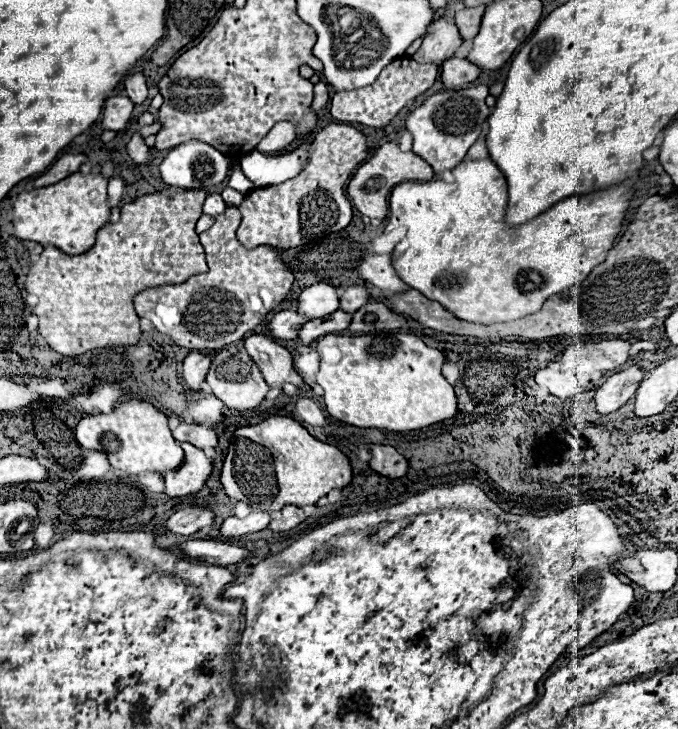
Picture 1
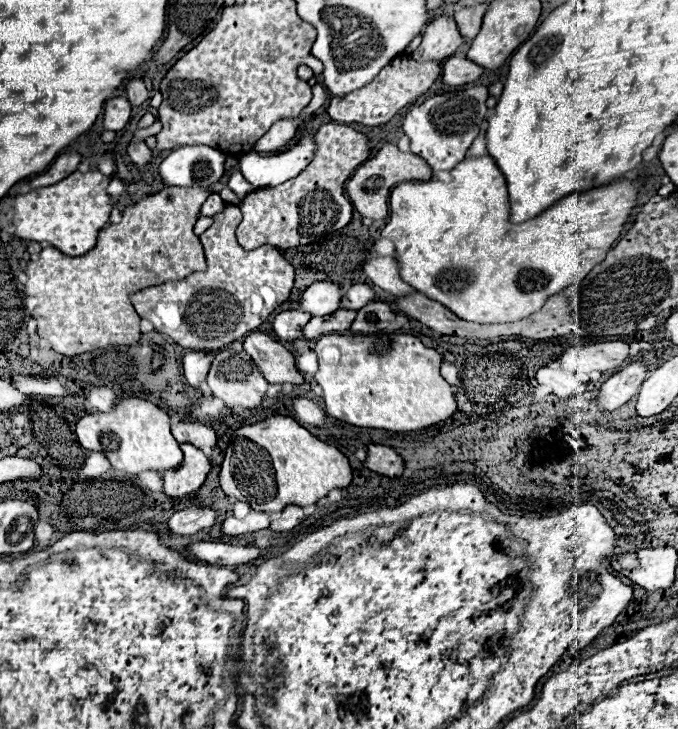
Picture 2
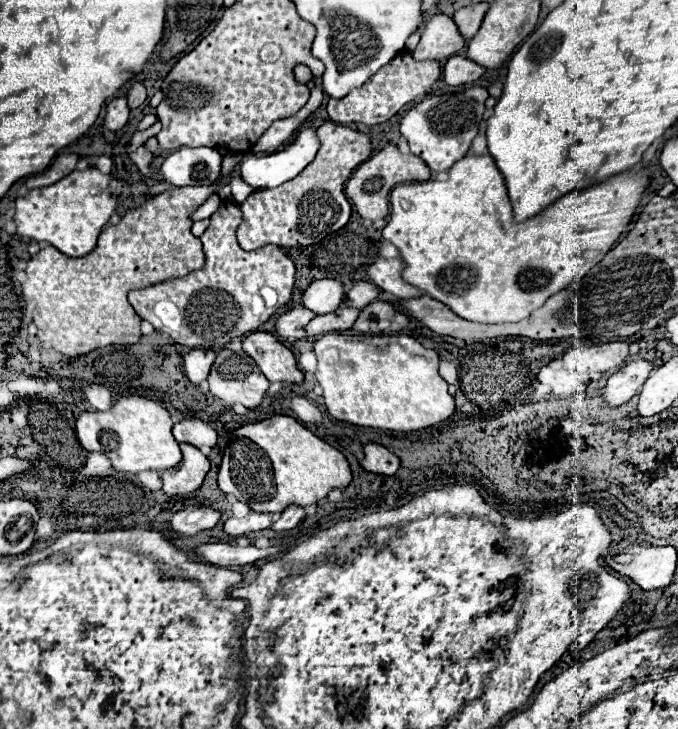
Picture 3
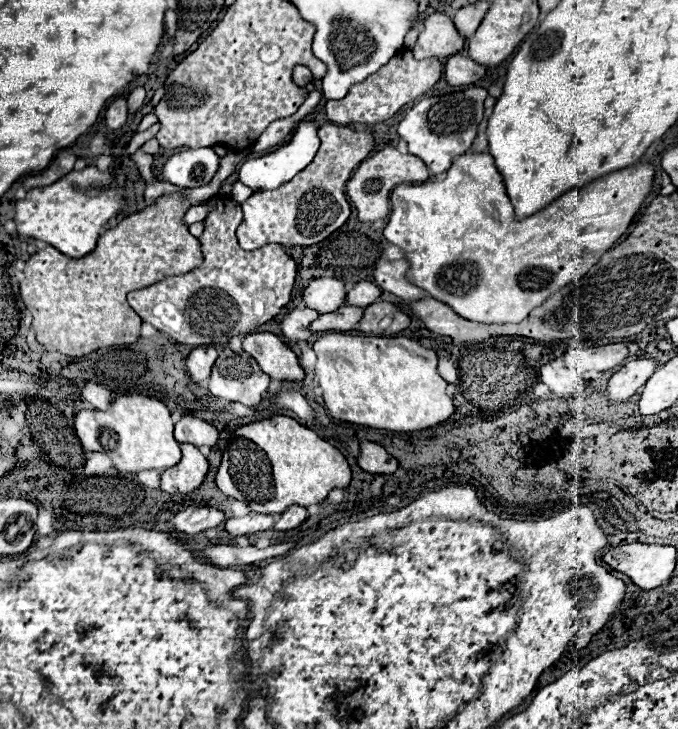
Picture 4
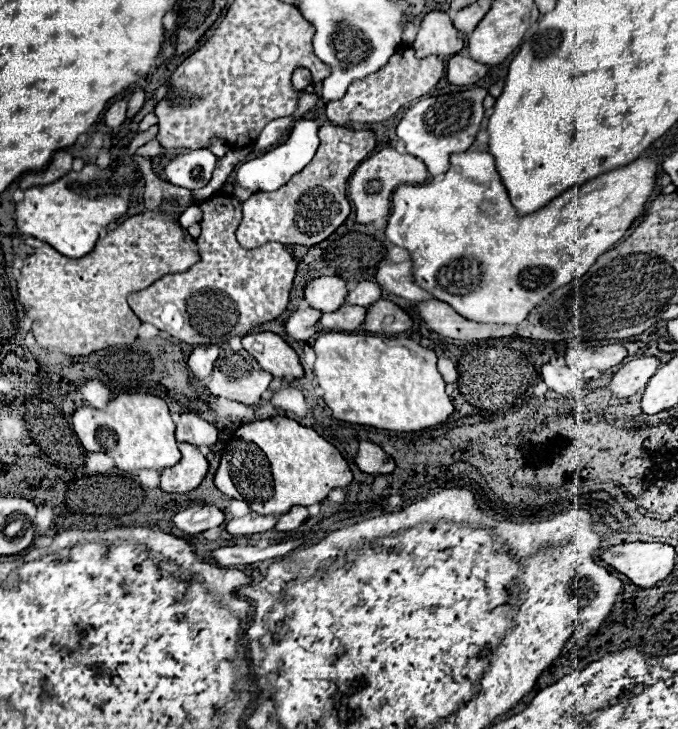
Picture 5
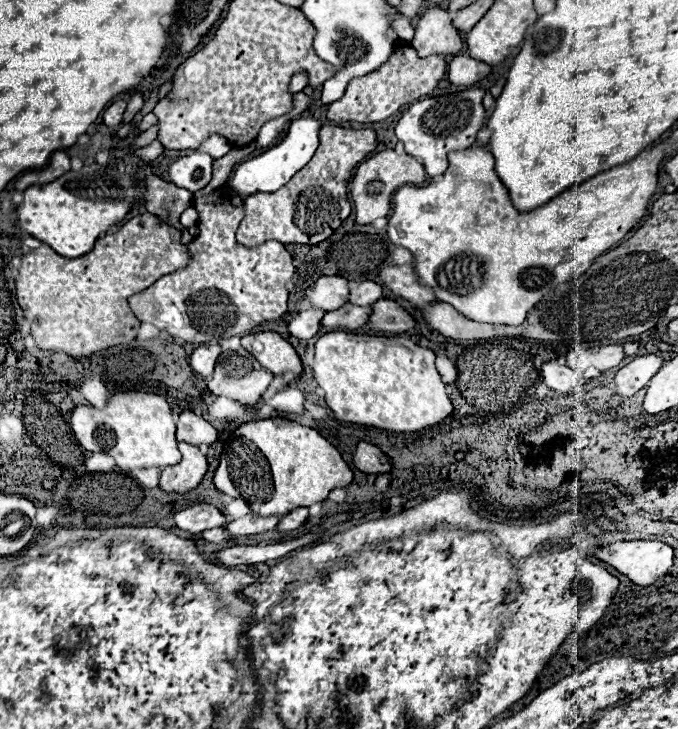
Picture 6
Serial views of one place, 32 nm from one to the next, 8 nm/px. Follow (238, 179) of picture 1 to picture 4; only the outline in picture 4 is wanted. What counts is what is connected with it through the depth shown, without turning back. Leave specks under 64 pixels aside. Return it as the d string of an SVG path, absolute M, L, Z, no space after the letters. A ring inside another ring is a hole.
M236 180L236 182L232 184L232 198L236 198L236 202L244 202L252 192L254 192L254 190L248 188L248 186L244 186L240 180Z

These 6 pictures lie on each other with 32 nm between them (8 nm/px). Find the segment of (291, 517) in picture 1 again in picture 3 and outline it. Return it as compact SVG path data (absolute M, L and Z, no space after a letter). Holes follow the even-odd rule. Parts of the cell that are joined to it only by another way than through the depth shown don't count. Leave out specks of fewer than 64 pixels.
M288 506L288 508L280 514L280 518L272 524L272 530L274 530L274 532L282 532L282 530L296 528L304 518L306 518L306 514L304 514L304 508L302 508L302 506Z

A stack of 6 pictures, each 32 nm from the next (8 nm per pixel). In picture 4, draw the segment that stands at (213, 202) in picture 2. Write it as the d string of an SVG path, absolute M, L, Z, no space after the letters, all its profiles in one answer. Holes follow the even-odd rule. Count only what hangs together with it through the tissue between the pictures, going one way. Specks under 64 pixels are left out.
M213 196L206 203L190 208L186 213L186 216L184 216L184 222L189 226L195 222L205 220L207 213L214 209L215 201L216 196Z

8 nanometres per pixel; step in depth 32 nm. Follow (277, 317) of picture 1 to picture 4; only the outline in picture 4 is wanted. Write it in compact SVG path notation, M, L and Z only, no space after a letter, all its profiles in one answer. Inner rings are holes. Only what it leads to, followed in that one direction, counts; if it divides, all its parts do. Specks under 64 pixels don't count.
M294 308L280 320L280 332L288 342L298 342L298 340L308 340L310 330L308 324L314 322L320 314L310 310L310 308Z

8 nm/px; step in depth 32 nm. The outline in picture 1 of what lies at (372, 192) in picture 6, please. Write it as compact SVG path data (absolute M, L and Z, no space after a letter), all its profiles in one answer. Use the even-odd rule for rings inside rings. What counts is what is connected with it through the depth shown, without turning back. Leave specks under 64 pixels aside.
M386 142L374 152L374 156L370 160L366 160L358 166L358 172L352 176L346 192L362 216L382 220L388 214L388 194L392 192L394 186L398 186L400 182L406 182L406 180L428 182L432 178L434 178L434 170L420 156L416 156L414 152L402 152L396 142Z

